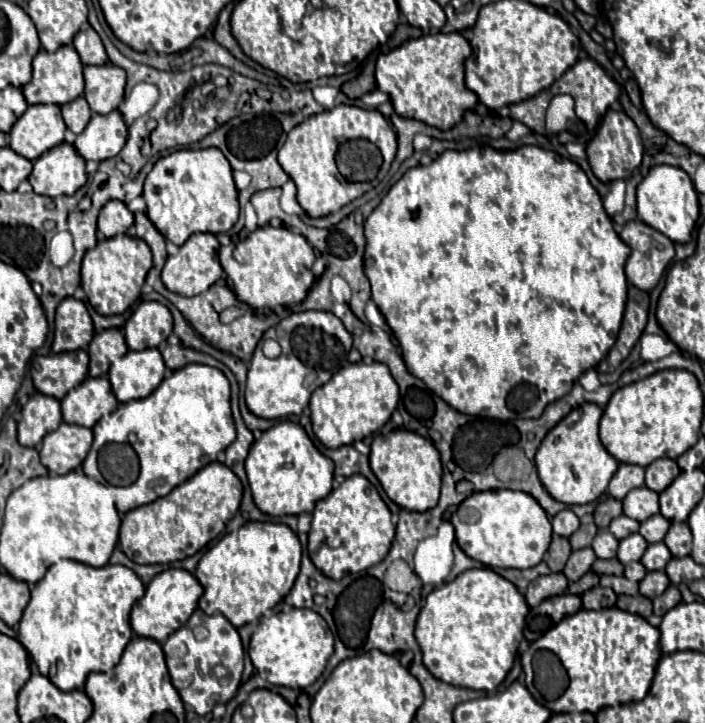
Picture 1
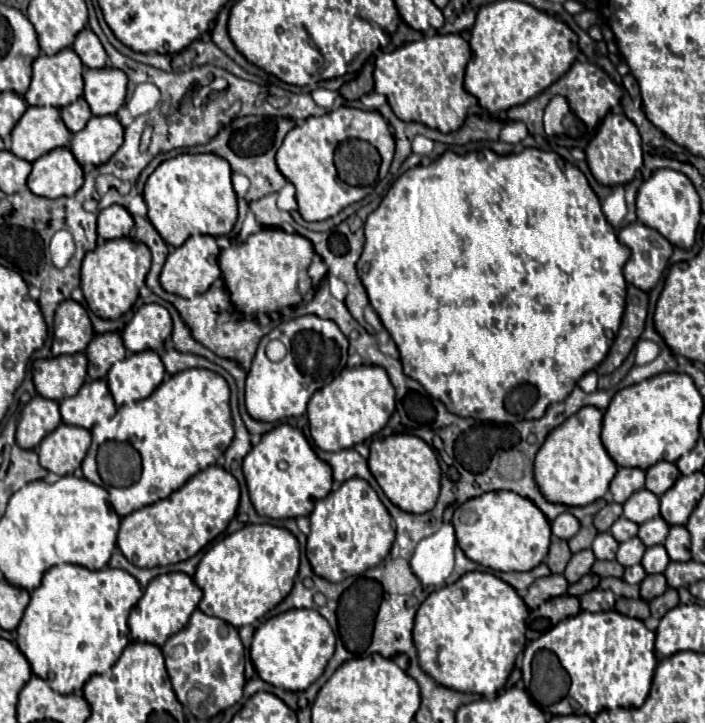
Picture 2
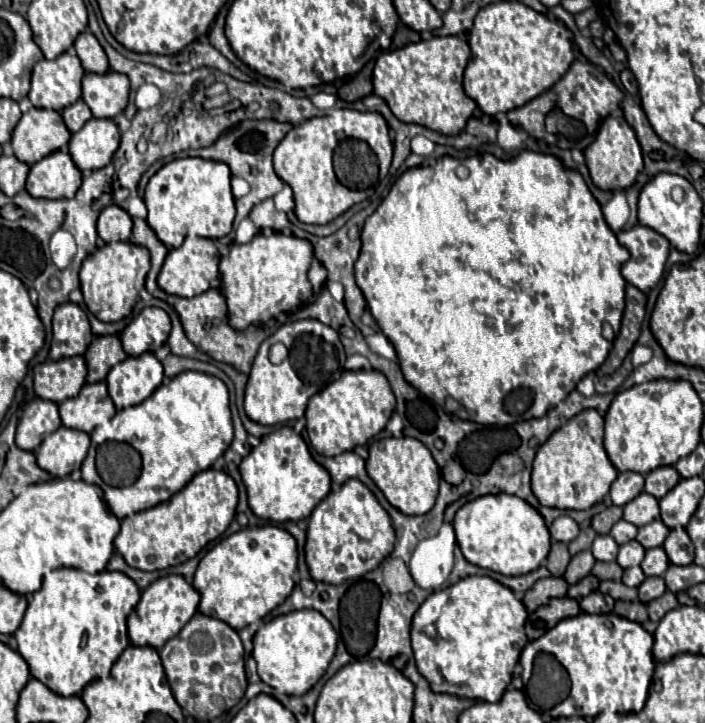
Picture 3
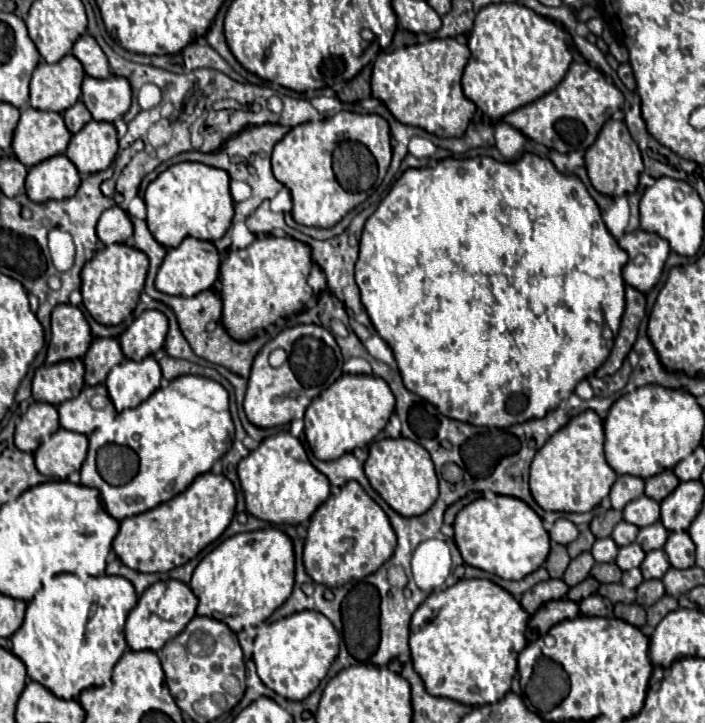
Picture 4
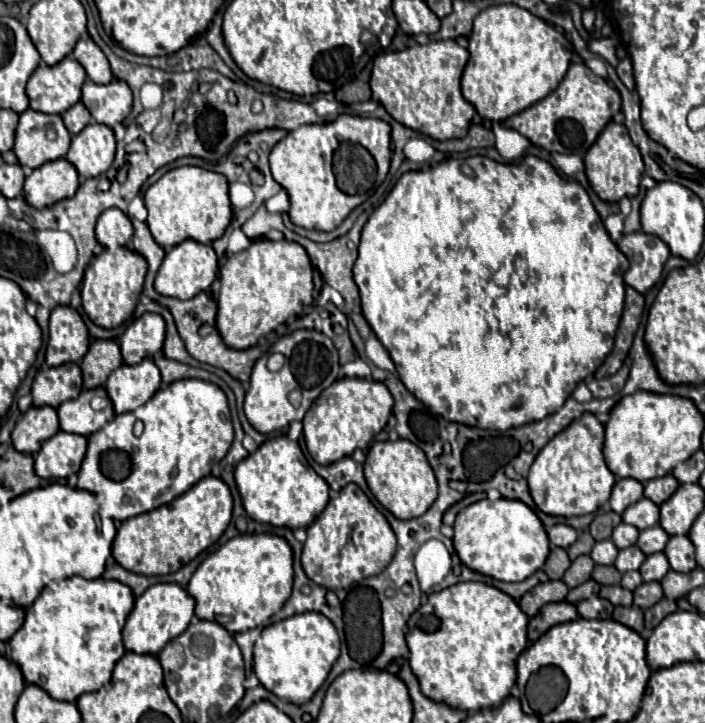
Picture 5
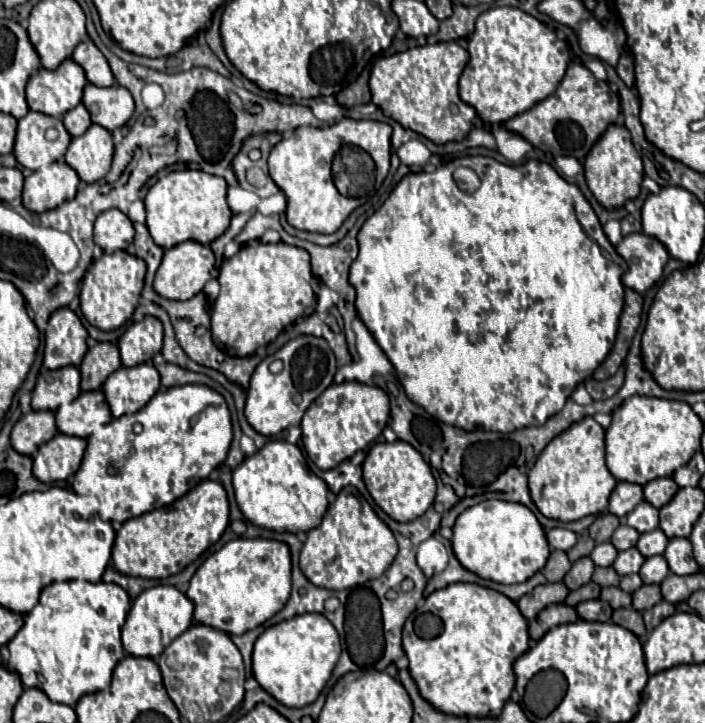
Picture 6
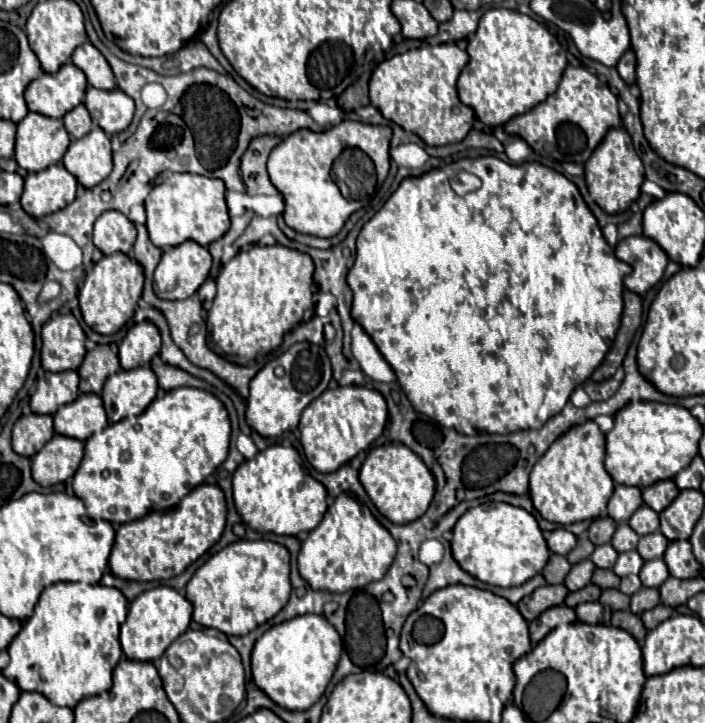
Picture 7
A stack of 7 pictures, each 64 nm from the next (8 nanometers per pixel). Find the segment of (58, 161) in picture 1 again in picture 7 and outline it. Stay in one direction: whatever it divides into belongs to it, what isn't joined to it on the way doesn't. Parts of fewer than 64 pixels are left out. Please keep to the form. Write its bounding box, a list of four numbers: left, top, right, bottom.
[22,166,76,218]

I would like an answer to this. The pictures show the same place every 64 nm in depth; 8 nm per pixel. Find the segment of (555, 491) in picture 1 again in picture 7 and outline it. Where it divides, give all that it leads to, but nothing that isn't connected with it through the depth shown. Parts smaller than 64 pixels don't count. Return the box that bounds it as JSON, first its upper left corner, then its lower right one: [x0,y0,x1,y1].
[530,420,614,524]

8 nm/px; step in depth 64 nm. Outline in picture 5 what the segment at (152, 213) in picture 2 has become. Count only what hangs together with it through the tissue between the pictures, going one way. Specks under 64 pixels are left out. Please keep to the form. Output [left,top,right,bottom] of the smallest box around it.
[144,166,232,248]

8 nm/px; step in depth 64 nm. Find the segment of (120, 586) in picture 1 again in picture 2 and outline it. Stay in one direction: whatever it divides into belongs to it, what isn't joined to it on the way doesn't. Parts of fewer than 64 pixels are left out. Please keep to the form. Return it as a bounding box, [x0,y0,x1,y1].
[16,564,142,694]

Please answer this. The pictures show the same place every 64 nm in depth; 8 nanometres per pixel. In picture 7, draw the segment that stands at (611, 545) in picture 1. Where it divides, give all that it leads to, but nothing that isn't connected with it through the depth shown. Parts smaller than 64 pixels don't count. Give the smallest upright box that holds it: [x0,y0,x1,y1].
[590,544,618,568]

